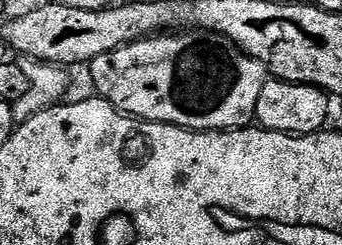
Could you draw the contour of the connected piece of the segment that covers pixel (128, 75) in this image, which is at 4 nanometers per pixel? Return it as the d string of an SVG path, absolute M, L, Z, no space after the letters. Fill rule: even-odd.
M168 32L158 36L143 38L128 46L117 48L113 52L105 52L89 63L91 82L95 85L94 93L108 102L120 114L129 118L141 118L145 122L163 122L167 126L181 126L185 130L241 130L255 122L257 99L261 96L261 88L269 81L269 75L260 62L253 60L244 50L238 50L228 38L210 32Z

